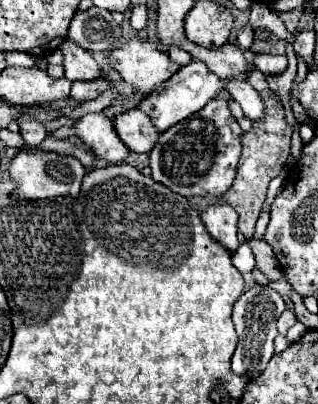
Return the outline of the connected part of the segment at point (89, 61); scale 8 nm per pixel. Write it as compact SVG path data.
M66 39L60 45L60 49L64 53L64 63L62 65L66 69L66 79L70 79L70 81L94 81L96 77L104 77L98 63L80 45Z

